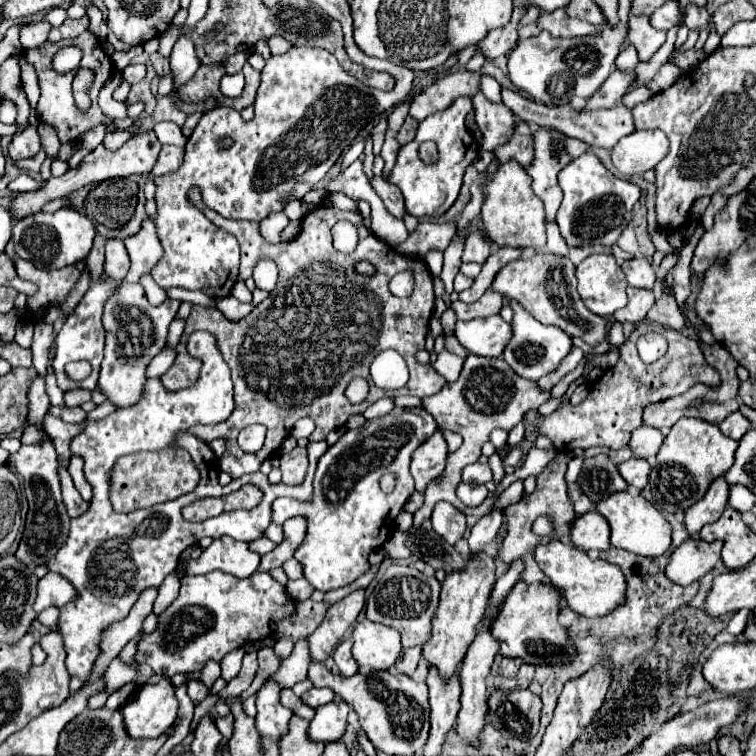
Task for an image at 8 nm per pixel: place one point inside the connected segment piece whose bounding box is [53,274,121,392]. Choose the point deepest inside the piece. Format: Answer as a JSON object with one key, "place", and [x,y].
{"place":[82,337]}

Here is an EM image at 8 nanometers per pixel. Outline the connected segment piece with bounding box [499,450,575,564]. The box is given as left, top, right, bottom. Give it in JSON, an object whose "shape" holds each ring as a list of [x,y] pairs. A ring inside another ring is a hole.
{"shape":[[[572,451],[557,452],[555,458],[549,463],[549,466],[543,468],[543,472],[537,476],[537,488],[533,494],[529,494],[525,500],[519,500],[515,506],[507,506],[505,508],[505,516],[507,516],[507,538],[503,540],[499,558],[501,562],[513,562],[517,558],[521,558],[527,552],[534,552],[535,546],[547,544],[553,538],[557,538],[559,534],[569,534],[571,522],[575,518],[571,500],[567,496],[567,480],[565,480],[565,470],[568,463],[574,457]],[[539,516],[549,516],[553,520],[553,534],[549,537],[539,537],[533,534],[531,526]]]}

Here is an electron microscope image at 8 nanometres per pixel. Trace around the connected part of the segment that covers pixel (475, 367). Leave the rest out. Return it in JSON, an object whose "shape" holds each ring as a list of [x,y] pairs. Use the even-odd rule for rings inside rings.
{"shape":[[[469,354],[467,360],[465,360],[465,364],[463,364],[463,370],[461,370],[459,380],[447,382],[437,394],[427,396],[427,398],[423,400],[423,406],[433,414],[433,418],[435,418],[437,424],[439,424],[439,428],[459,432],[459,434],[463,436],[463,444],[461,444],[459,450],[455,450],[453,454],[449,454],[447,466],[445,466],[443,474],[437,476],[437,478],[433,478],[433,480],[427,484],[425,494],[423,494],[423,496],[425,496],[425,502],[423,502],[423,506],[415,512],[413,526],[419,528],[421,522],[431,516],[435,504],[441,502],[441,500],[453,504],[453,506],[455,506],[457,510],[461,510],[465,516],[473,516],[476,519],[480,519],[487,514],[495,502],[495,497],[487,498],[477,508],[469,508],[469,506],[461,504],[461,500],[455,496],[455,488],[457,488],[457,484],[461,482],[461,470],[463,470],[467,464],[477,462],[477,458],[481,456],[481,446],[489,440],[491,430],[503,428],[503,430],[509,432],[517,422],[523,420],[523,416],[525,416],[529,410],[537,410],[541,404],[545,404],[547,398],[549,398],[549,392],[537,388],[535,382],[517,376],[517,374],[509,368],[509,364],[505,364],[503,358],[483,358],[483,356]]]}

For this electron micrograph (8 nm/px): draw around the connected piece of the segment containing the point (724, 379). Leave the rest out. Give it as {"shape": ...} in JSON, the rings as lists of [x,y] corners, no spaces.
{"shape":[[[699,342],[703,354],[705,354],[705,360],[707,362],[713,362],[713,368],[719,372],[721,376],[721,384],[719,386],[707,386],[707,384],[695,384],[691,390],[687,390],[685,394],[681,396],[675,396],[675,398],[669,398],[669,400],[663,400],[663,402],[657,402],[657,404],[651,404],[645,408],[643,412],[643,424],[647,426],[653,426],[653,428],[671,428],[677,420],[685,418],[685,416],[691,416],[691,418],[701,418],[701,420],[707,420],[707,422],[713,422],[713,424],[721,424],[721,420],[725,420],[725,416],[733,414],[739,410],[739,402],[737,402],[737,390],[739,390],[739,378],[735,374],[735,368],[737,368],[737,362],[735,358],[729,354],[729,350],[721,344],[715,344],[715,346],[707,346],[703,342]]]}

